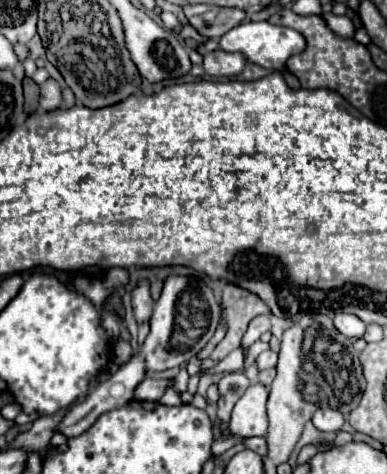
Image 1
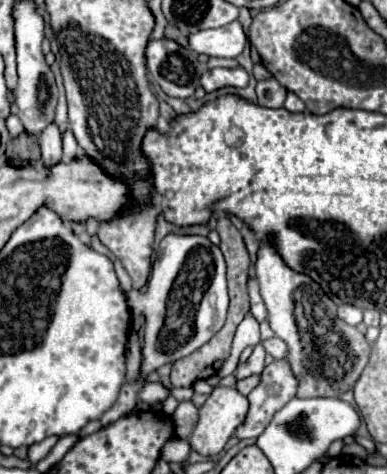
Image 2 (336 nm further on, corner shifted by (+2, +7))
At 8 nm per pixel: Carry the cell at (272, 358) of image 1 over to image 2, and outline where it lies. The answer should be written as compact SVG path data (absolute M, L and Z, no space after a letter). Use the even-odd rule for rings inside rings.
M269 338L269 340L261 342L261 344L263 344L265 352L267 352L267 354L271 354L275 360L281 360L281 358L285 356L285 352L287 352L285 342L283 342L283 340L277 340L277 338Z

